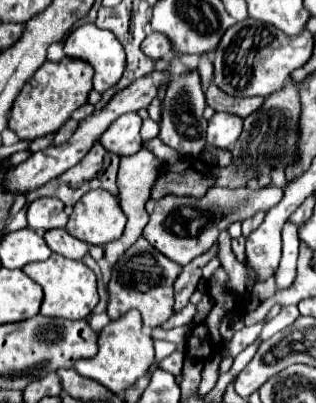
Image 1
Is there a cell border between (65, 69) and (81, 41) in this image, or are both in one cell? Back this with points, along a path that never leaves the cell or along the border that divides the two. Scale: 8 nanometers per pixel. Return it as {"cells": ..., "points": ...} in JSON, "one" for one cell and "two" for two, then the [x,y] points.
{"cells":"two","points":[[66,56],[72,57],[76,60],[83,60],[86,64],[89,64],[94,69],[94,90]]}

